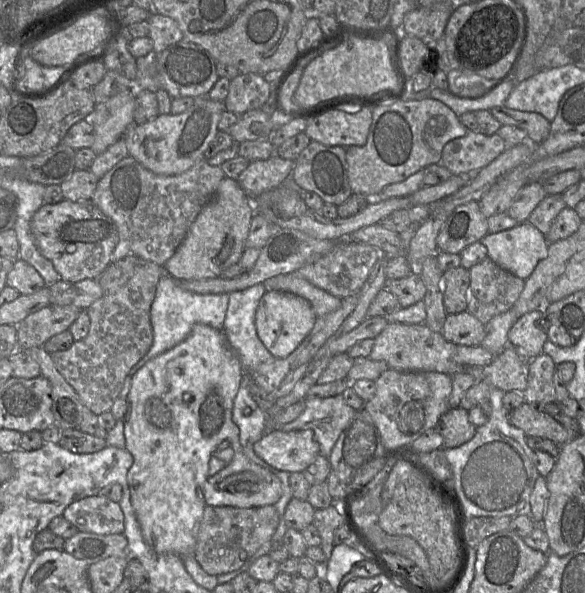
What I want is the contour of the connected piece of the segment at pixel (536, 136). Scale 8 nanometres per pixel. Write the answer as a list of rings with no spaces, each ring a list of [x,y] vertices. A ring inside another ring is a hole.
[[[506,106],[494,107],[490,112],[502,125],[517,126],[525,130],[528,142],[533,145],[541,144],[551,130],[550,121],[539,113],[514,110]]]

